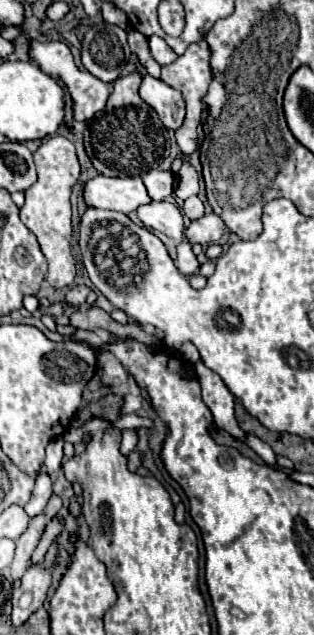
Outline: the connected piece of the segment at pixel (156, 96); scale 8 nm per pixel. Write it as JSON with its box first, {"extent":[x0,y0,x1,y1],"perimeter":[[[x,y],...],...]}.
{"extent":[139,75,185,129],"perimeter":[[[143,75],[139,95],[151,109],[157,111],[159,119],[167,129],[181,127],[181,121],[185,117],[185,101],[181,93],[169,87],[163,79]]]}

